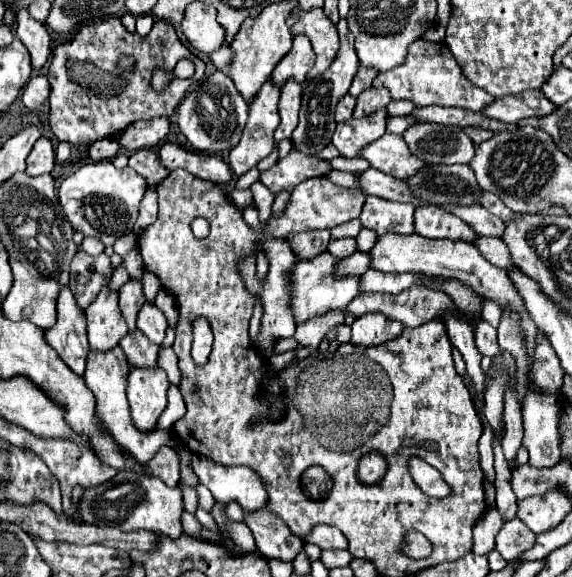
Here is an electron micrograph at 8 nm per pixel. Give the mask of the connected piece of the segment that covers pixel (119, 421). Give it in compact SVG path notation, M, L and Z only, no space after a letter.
M115 346L109 352L89 352L87 358L87 370L85 370L85 384L87 388L95 394L97 400L97 416L105 422L105 426L109 428L109 432L113 434L113 438L125 448L129 450L139 462L149 462L157 450L161 446L171 446L171 448L179 448L181 442L175 438L171 428L159 428L153 432L139 432L135 430L133 422L131 422L131 414L129 414L129 406L127 406L127 374L129 374L129 362L123 354L123 350L119 346Z

